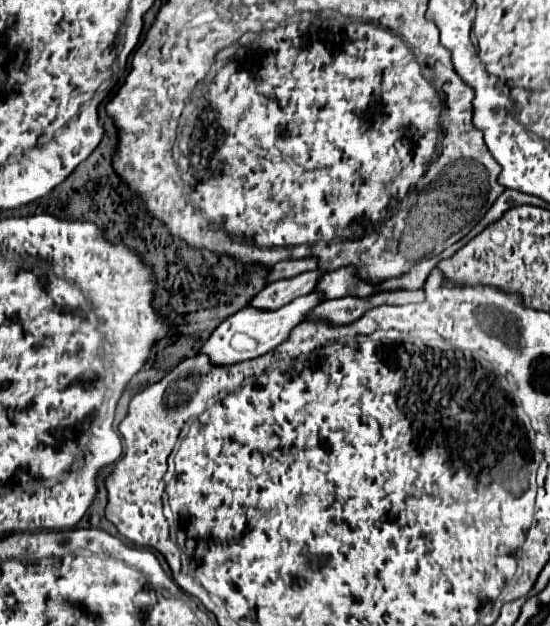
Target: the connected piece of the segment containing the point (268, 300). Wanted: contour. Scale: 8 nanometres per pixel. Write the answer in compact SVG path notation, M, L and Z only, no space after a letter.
M312 270L312 272L298 274L296 278L290 278L290 280L276 280L274 284L268 284L262 292L258 292L250 302L250 306L260 310L278 310L284 304L292 302L294 298L314 292L322 274L324 272Z

